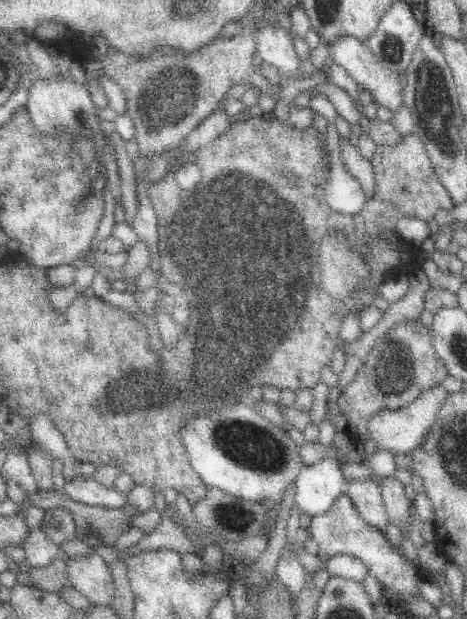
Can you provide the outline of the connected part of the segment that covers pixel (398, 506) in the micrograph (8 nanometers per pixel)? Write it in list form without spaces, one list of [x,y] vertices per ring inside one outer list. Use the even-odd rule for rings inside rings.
[[[393,475],[379,479],[379,487],[385,515],[391,524],[398,525],[407,516],[405,489]]]

